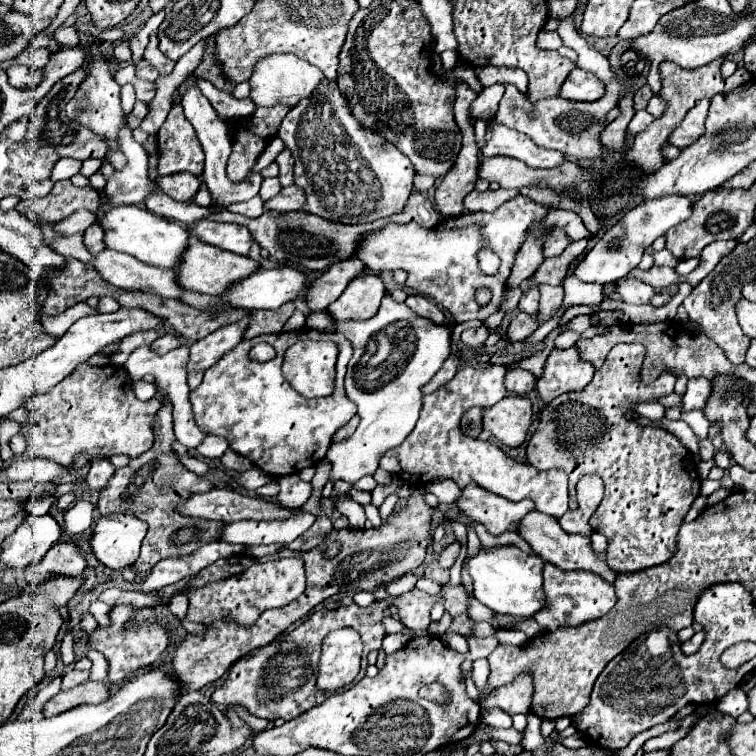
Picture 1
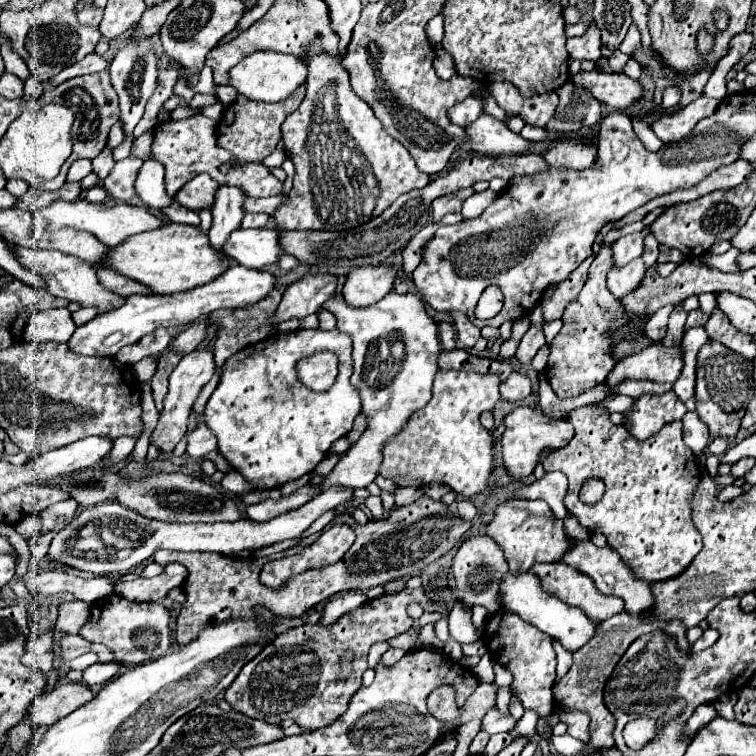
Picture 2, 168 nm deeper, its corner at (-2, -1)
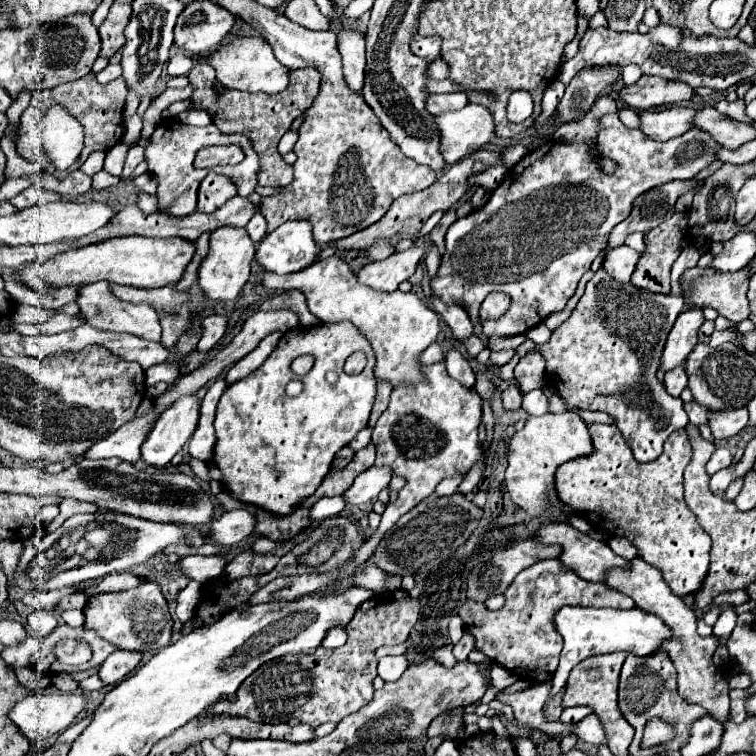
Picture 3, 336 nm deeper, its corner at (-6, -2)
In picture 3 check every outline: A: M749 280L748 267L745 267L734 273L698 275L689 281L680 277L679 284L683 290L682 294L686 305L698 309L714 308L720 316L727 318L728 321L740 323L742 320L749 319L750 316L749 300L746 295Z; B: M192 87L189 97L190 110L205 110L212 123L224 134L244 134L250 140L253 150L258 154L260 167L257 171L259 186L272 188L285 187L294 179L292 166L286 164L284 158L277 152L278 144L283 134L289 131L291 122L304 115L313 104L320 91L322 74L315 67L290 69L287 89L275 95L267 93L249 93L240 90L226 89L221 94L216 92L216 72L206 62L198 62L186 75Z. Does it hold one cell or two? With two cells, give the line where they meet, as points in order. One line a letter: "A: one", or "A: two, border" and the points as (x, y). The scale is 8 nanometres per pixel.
A: one
B: one

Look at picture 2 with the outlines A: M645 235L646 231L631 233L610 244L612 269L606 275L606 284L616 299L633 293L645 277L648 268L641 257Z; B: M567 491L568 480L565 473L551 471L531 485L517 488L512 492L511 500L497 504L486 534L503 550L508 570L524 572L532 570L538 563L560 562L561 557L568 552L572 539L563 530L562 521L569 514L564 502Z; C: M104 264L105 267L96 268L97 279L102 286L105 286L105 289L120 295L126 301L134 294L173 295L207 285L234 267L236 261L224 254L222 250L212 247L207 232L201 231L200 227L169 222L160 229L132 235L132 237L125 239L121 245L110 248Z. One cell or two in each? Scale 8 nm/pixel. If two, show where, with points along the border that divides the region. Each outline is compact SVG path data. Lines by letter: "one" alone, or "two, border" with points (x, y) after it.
A: two, border (640, 256), (633, 258), (618, 268), (612, 268)
B: two, border (512, 498), (541, 499), (561, 520)
C: two, border (105, 267), (113, 268), (132, 279), (142, 282), (154, 293)

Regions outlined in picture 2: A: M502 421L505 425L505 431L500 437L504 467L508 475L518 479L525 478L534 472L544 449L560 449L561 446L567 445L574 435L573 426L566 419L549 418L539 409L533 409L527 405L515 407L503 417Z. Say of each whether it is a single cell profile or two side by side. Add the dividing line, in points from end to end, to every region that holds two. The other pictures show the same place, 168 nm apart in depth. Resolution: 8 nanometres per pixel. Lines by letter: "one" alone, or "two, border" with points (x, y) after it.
A: one

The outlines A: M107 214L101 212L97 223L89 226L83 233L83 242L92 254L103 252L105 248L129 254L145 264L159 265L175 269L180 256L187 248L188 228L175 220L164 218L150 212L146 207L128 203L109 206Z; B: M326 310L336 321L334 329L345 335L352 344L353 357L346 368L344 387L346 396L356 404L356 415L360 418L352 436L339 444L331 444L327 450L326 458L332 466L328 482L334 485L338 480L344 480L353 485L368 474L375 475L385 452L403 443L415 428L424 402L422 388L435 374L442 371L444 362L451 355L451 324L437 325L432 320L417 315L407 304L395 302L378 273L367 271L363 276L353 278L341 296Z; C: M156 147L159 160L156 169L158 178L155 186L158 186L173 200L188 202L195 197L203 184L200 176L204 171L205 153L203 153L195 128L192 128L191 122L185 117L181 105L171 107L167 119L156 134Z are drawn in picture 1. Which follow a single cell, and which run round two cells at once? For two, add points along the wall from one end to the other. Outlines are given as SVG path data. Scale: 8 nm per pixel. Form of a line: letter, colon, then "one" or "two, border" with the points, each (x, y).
A: two, border (98, 222), (104, 234), (102, 241), (106, 247)
B: two, border (387, 292), (382, 297), (377, 310), (371, 317), (367, 319), (336, 321)
C: two, border (158, 175), (190, 171), (199, 177)

